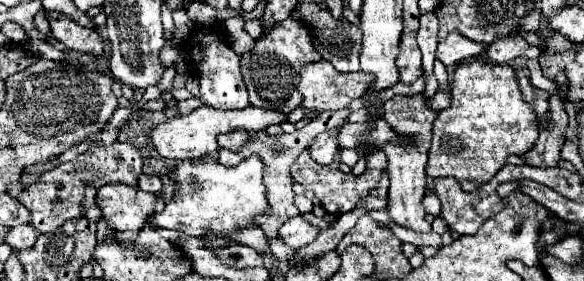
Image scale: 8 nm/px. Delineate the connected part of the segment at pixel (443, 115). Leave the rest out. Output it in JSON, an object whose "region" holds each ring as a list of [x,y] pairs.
{"region":[[[481,59],[459,63],[451,83],[451,105],[439,111],[433,123],[427,175],[455,177],[463,191],[475,191],[489,181],[509,155],[527,153],[539,137],[539,125],[529,103],[523,101],[517,73],[509,65],[485,63]]]}

